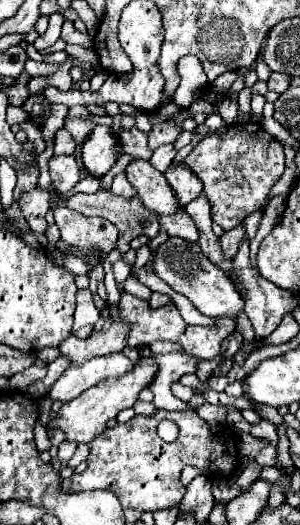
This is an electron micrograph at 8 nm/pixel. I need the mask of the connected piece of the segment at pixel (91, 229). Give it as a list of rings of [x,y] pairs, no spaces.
[[[56,208],[54,218],[60,228],[62,240],[84,252],[88,270],[92,270],[104,254],[116,248],[118,228],[110,224],[106,218],[82,216],[68,208]]]

